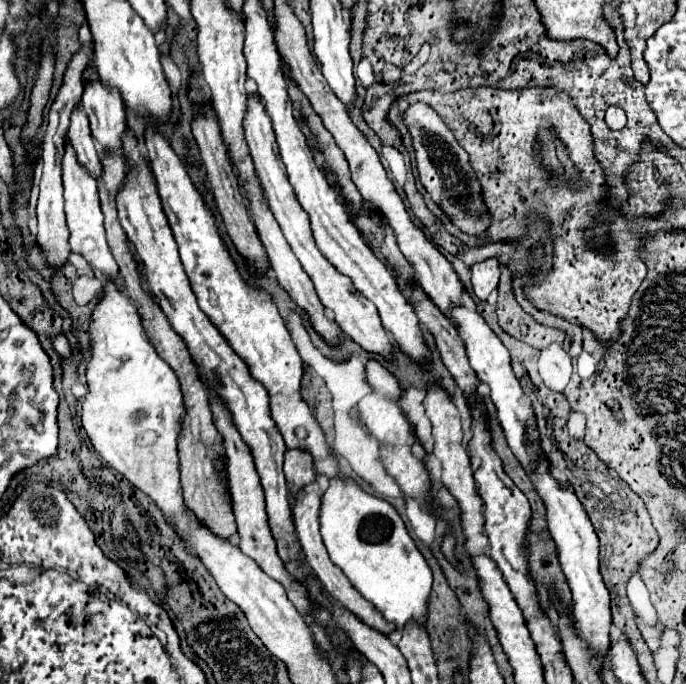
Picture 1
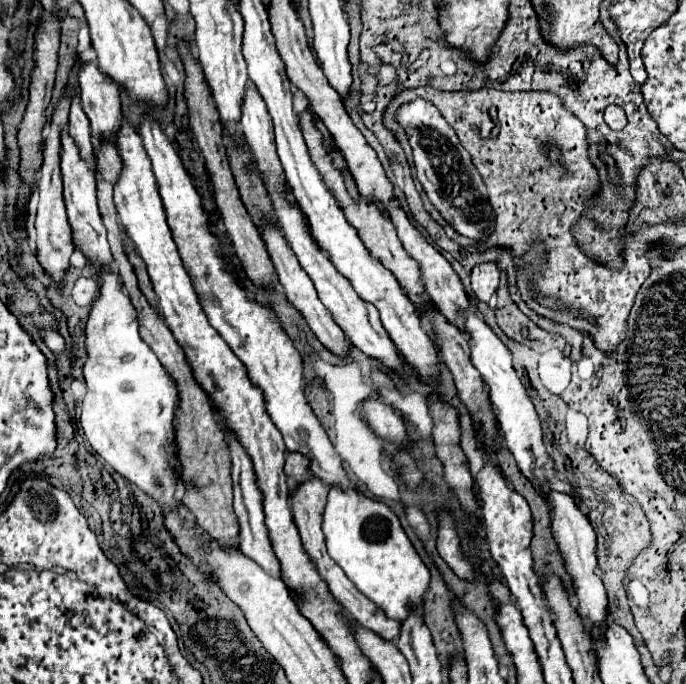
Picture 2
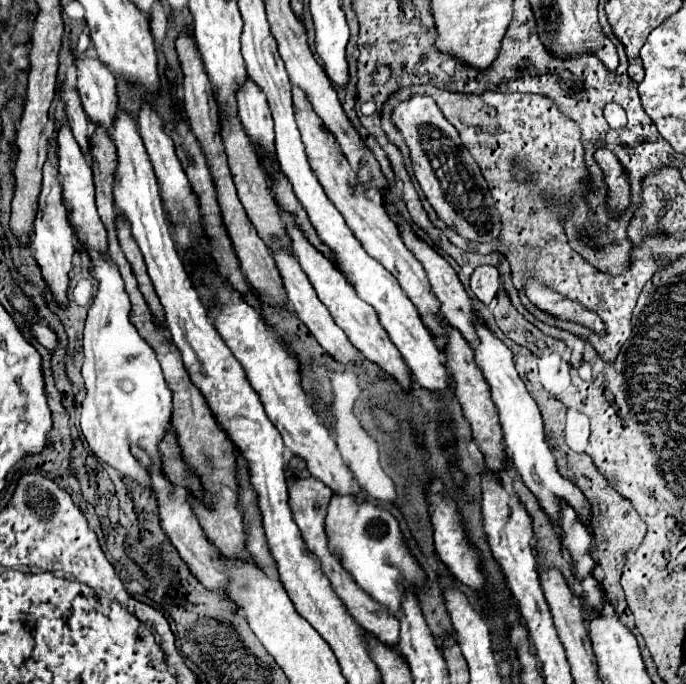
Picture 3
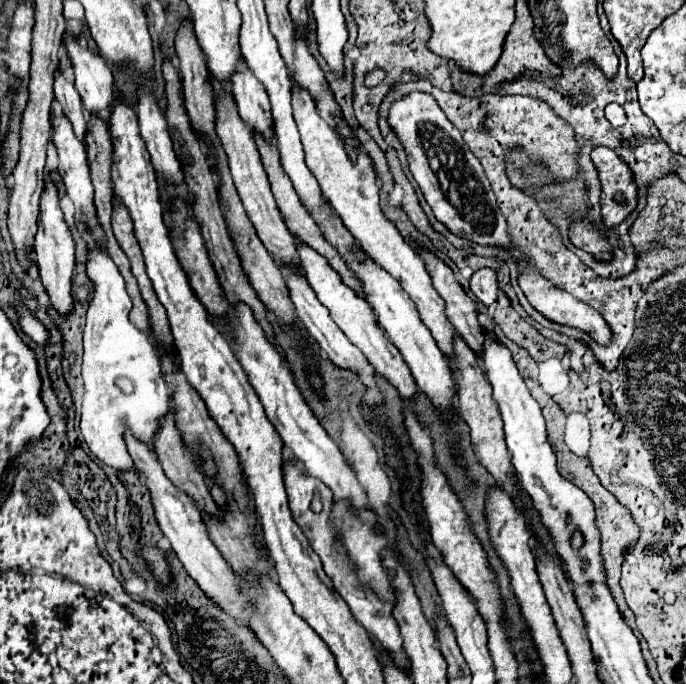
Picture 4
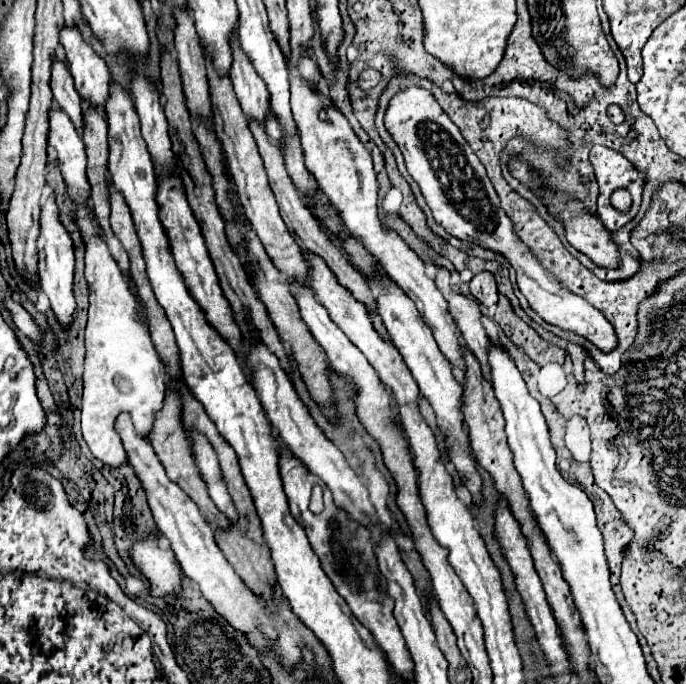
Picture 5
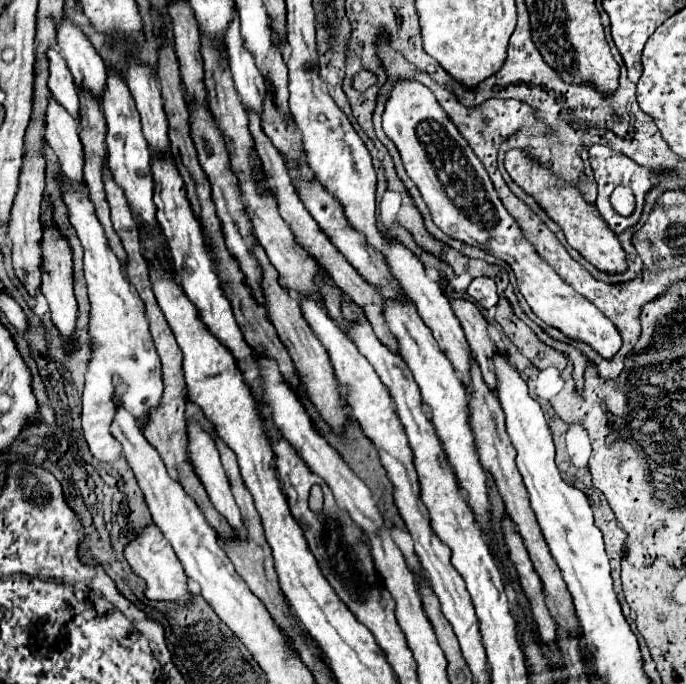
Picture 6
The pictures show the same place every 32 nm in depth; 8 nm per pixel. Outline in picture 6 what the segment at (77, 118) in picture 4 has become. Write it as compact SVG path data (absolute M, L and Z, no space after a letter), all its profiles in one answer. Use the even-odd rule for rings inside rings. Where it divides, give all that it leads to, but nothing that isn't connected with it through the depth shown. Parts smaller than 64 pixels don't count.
M48 48L46 50L48 56L48 88L52 92L52 96L68 110L72 112L72 116L76 118L78 112L78 92L72 80L72 74L68 72L66 60L60 56L60 52L56 48Z

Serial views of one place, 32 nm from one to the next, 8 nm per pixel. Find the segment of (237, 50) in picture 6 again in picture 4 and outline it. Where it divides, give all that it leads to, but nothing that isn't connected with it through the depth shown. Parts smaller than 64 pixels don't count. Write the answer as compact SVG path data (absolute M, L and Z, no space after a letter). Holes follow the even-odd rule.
M244 58L232 74L232 86L240 116L250 128L260 130L266 140L272 140L272 112L268 104L268 94L264 90L264 84L260 84L260 80L252 76Z

